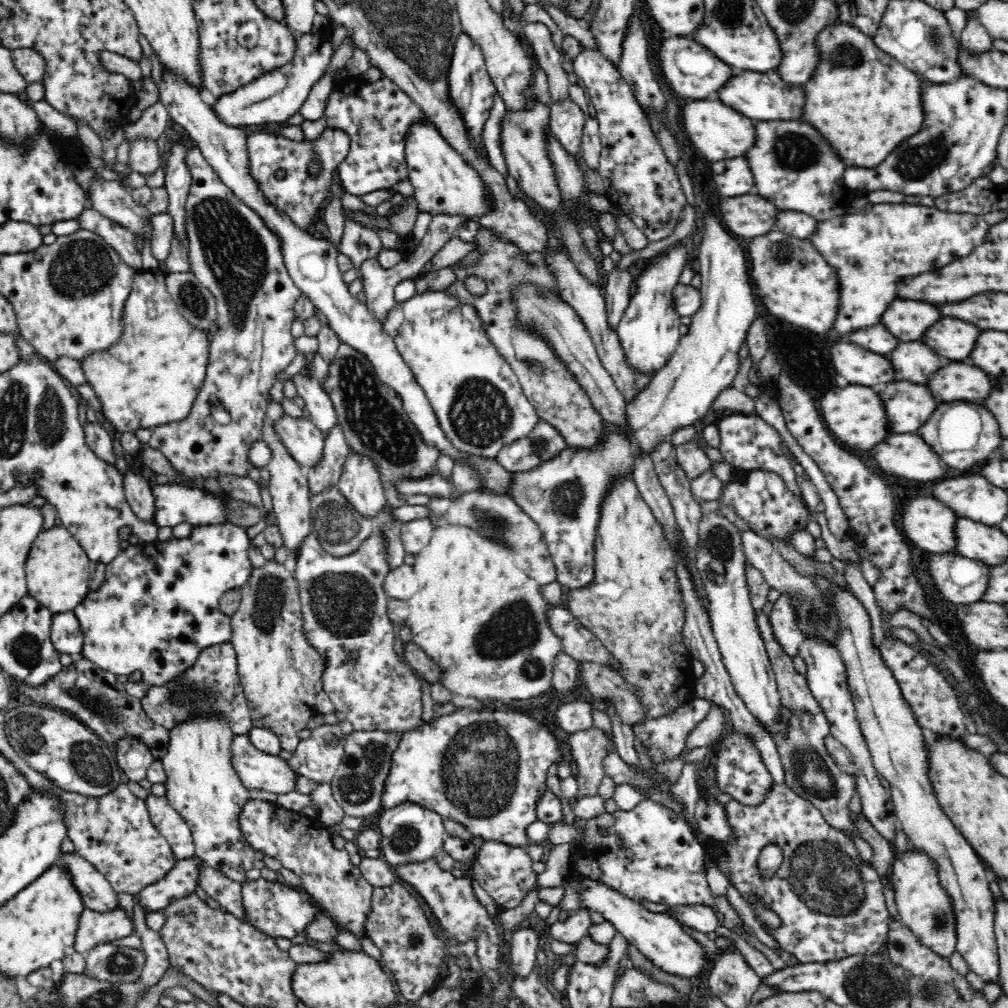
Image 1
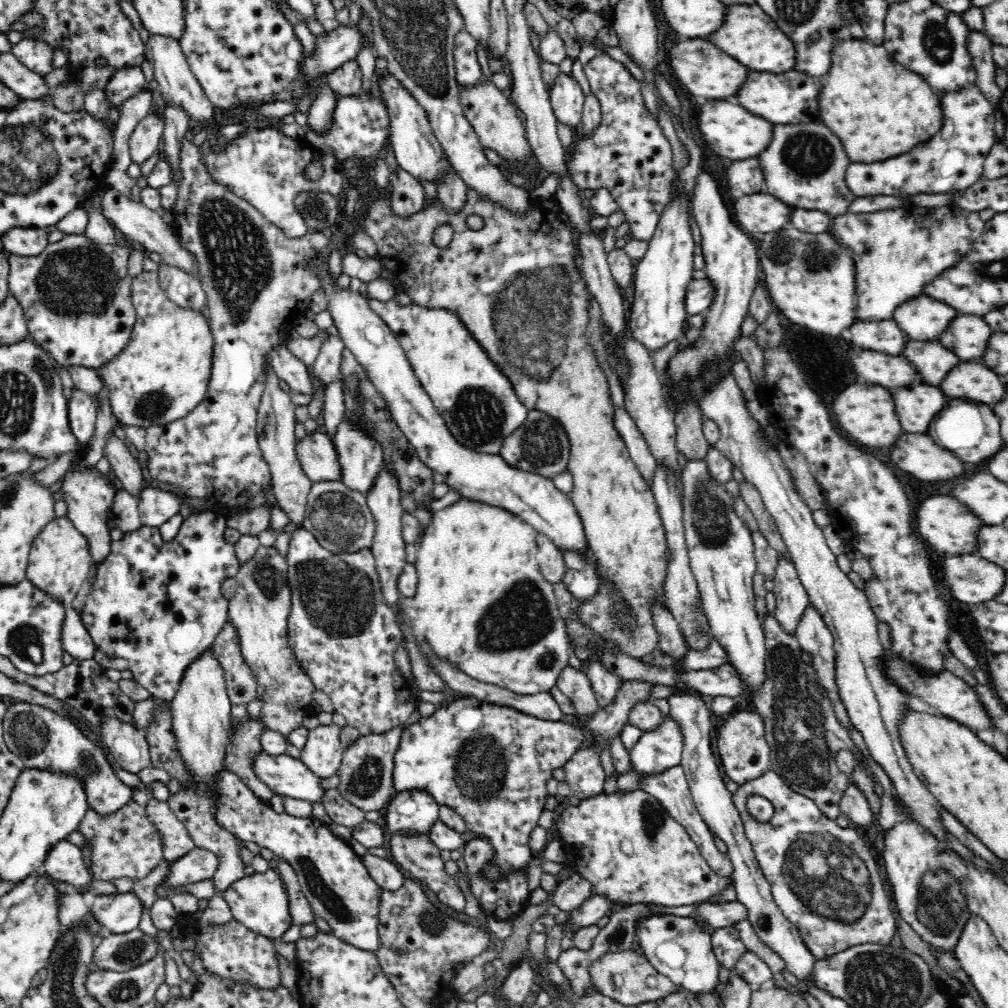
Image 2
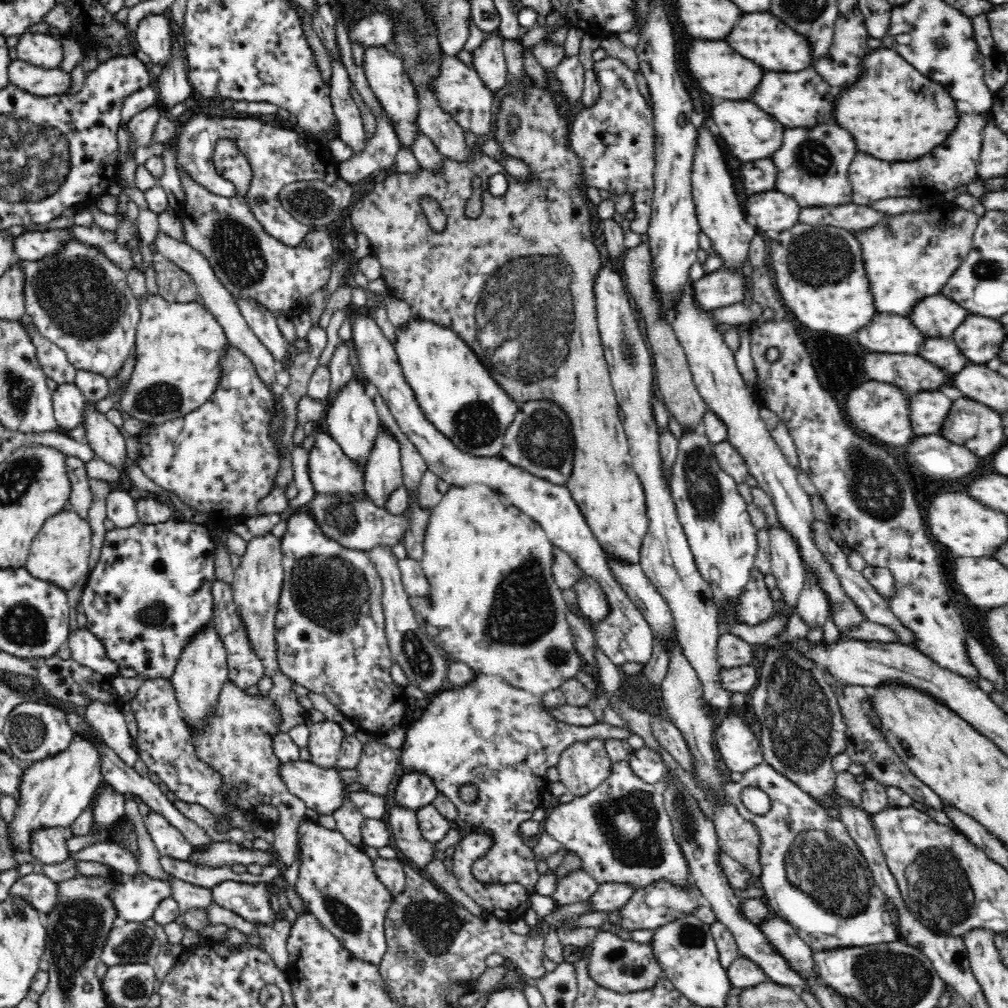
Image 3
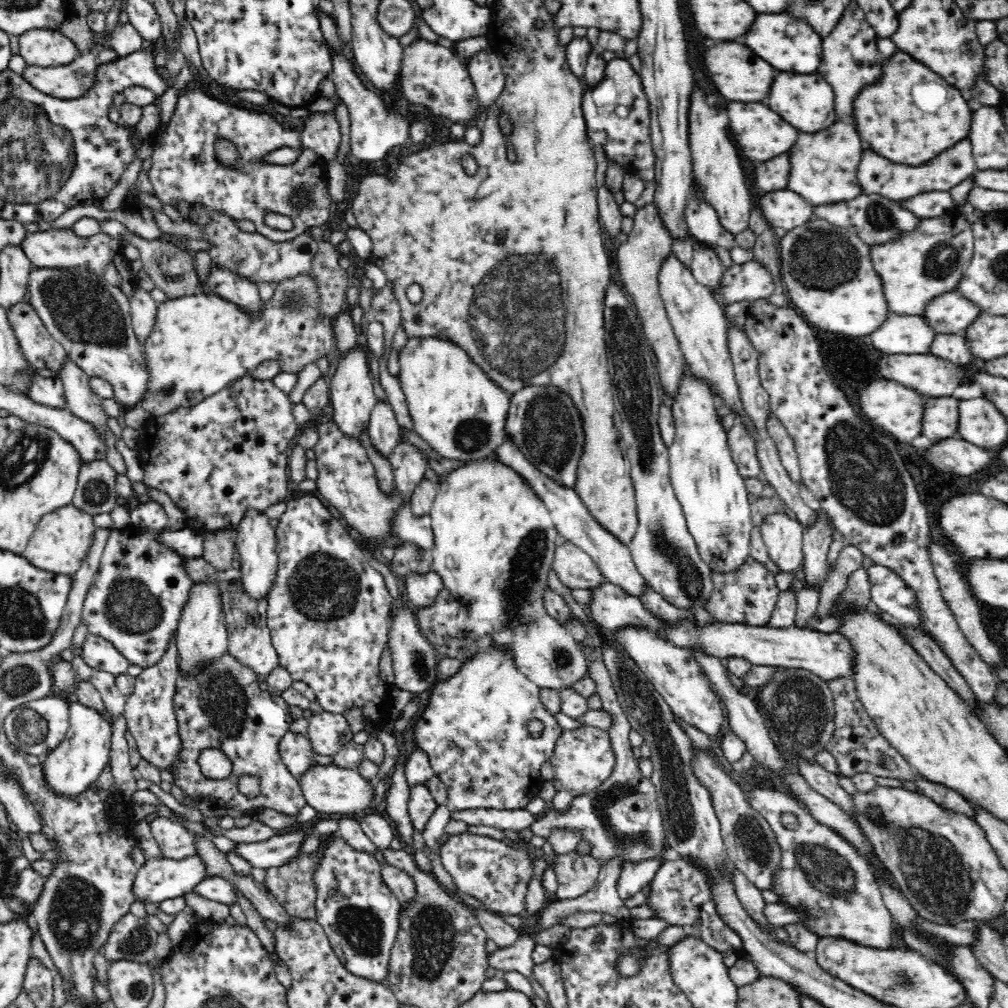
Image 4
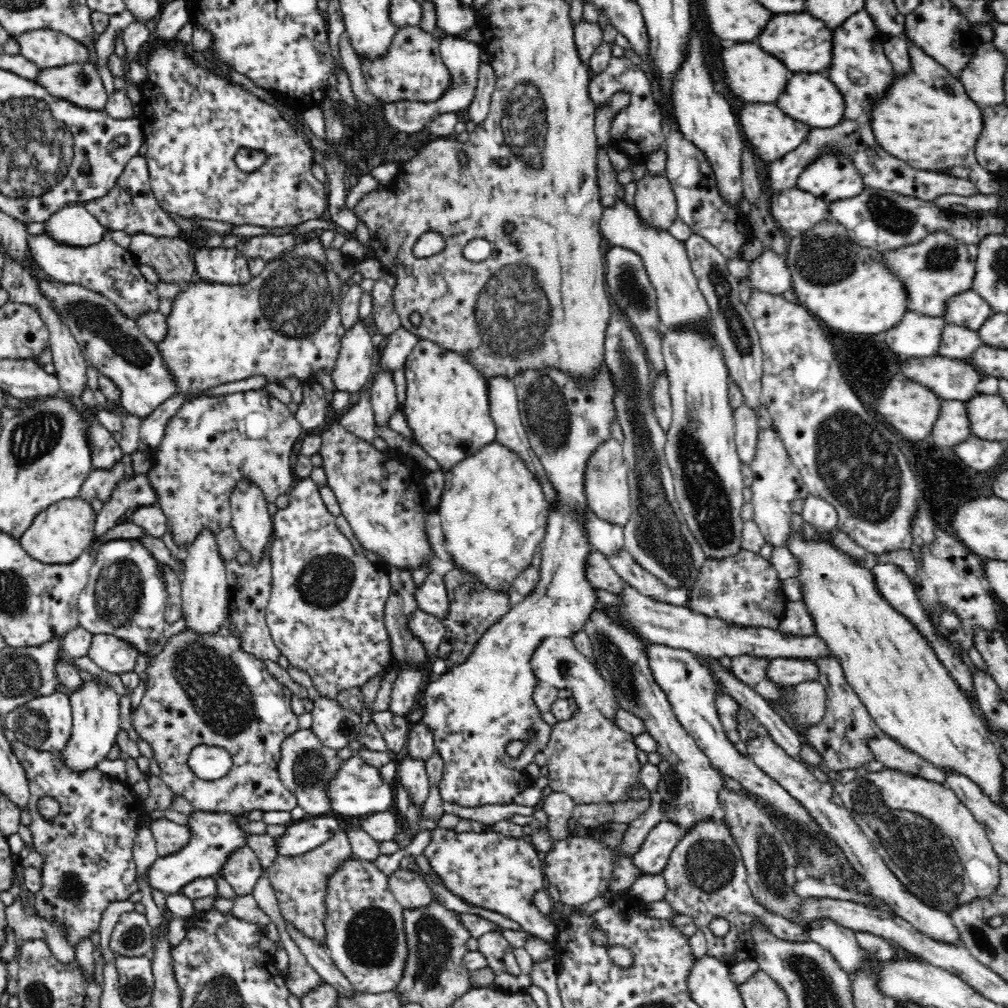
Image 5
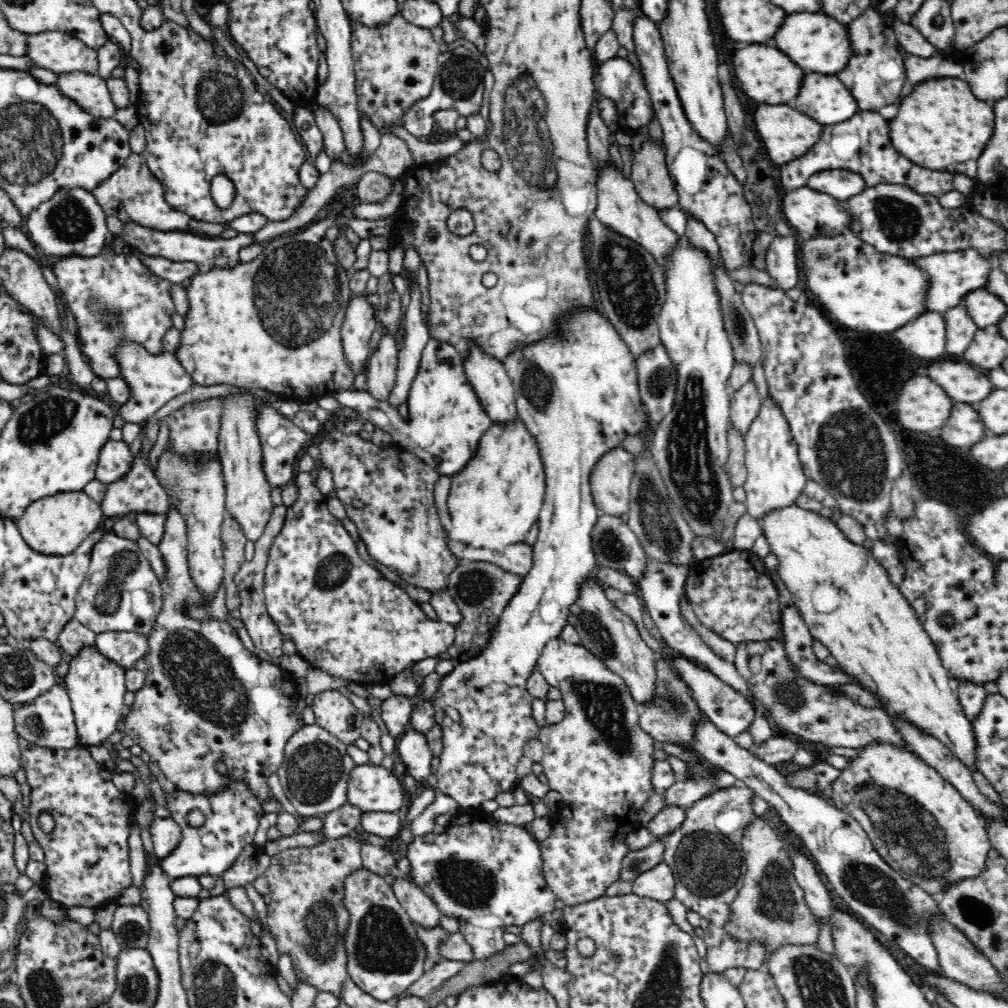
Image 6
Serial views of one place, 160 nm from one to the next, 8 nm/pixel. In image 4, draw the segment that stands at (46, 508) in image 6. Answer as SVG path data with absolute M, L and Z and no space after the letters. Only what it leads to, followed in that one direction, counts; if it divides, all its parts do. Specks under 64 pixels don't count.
M72 503L44 514L21 555L38 568L55 573L76 574L94 538L96 526L92 517L90 513L84 512Z

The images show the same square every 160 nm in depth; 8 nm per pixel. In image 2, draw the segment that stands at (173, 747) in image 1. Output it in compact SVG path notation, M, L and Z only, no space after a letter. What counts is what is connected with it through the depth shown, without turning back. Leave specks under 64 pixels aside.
M206 650L187 666L179 682L179 688L170 700L172 733L178 755L187 770L187 782L181 784L179 790L166 802L178 820L186 825L194 846L206 849L218 857L219 866L212 880L218 890L224 891L234 882L246 877L247 868L239 848L241 840L215 822L215 812L222 797L214 785L223 772L228 772L226 747L231 735L231 707L221 664L218 663L218 659L214 659L209 650Z

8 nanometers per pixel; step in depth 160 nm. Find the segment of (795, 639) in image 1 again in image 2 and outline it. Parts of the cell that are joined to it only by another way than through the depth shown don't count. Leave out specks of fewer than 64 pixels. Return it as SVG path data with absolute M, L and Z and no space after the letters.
M780 556L773 582L776 607L772 615L783 629L795 633L804 610L808 608L809 598L790 557Z

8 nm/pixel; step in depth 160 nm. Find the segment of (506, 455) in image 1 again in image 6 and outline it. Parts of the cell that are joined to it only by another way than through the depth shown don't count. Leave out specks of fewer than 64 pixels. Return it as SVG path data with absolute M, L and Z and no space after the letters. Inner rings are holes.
M572 305L570 310L566 310L560 318L558 318L558 326L546 334L546 336L538 337L533 341L528 341L525 345L516 346L504 358L504 366L508 371L510 380L515 391L515 402L517 406L517 413L522 417L522 421L526 423L526 427L530 429L530 433L536 437L538 447L542 455L542 462L546 473L546 488L545 495L539 515L537 524L539 525L540 533L536 542L533 545L533 563L530 570L524 576L524 582L520 585L518 592L510 599L506 610L500 616L500 622L494 630L494 634L488 642L488 646L482 650L480 656L470 659L468 662L458 663L448 676L444 676L441 680L440 687L430 694L434 702L434 718L435 721L440 723L443 731L443 746L442 754L440 754L440 766L438 766L438 788L442 790L443 794L448 794L459 803L459 807L472 808L481 807L485 801L494 800L494 796L498 792L510 792L510 788L518 786L518 779L516 779L516 766L522 756L524 756L524 742L532 740L532 738L539 738L541 727L536 723L532 717L531 704L533 696L527 691L526 681L531 670L537 666L537 659L546 646L549 640L559 638L561 628L567 624L566 617L569 613L569 606L571 602L577 597L577 586L579 582L592 574L595 564L595 554L591 545L592 528L598 516L598 505L594 501L592 495L590 476L594 470L594 466L598 460L610 452L614 448L622 446L624 440L632 438L632 436L642 436L648 432L650 422L646 416L645 405L641 400L639 394L639 380L637 373L636 356L632 354L630 347L621 339L616 328L601 314L598 305L596 307L588 307L588 305ZM448 710L456 710L458 712L458 720L448 716Z

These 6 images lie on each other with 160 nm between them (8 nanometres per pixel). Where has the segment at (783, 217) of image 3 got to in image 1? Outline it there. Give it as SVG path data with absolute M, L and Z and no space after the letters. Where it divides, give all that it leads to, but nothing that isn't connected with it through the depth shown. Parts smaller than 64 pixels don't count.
M736 196L720 202L722 224L745 241L774 229L779 209L760 196Z

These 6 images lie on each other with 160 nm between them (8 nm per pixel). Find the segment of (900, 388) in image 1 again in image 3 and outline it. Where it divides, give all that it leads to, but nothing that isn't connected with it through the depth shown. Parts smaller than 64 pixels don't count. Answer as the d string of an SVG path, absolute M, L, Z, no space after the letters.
M920 392L918 396L912 396L910 400L914 400L914 404L910 406L914 432L918 436L940 435L952 409L952 400L944 396L942 392Z

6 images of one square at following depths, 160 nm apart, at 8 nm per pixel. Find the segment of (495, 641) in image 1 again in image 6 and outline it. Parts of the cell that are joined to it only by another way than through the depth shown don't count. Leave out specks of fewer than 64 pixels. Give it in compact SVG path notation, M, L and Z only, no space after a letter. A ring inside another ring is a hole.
M520 414L511 421L493 422L483 432L474 458L458 475L452 476L447 507L452 515L452 540L476 547L499 549L507 544L524 541L533 523L537 523L546 488L546 473L536 437L530 433ZM560 638L549 640L537 659L536 667L538 671L544 675L547 684L559 690L559 694L561 694L560 699L565 706L564 718L559 723L541 727L539 734L539 740L544 746L544 756L542 756L541 760L542 767L544 767L543 773L548 777L550 790L554 790L560 795L560 804L558 804L554 816L550 817L550 834L548 834L543 841L539 841L543 860L542 875L544 876L547 886L550 887L550 890L553 890L556 899L562 900L565 905L574 906L604 896L606 888L612 883L620 880L623 868L622 860L624 860L626 854L631 851L628 842L626 842L626 835L641 827L638 818L640 818L642 808L644 808L644 804L650 800L650 797L654 795L654 791L658 791L654 788L655 785L653 782L654 766L657 762L656 758L654 758L654 752L656 752L656 750L662 750L663 744L658 743L650 733L645 732L645 730L641 728L639 723L640 705L634 701L634 697L632 697L632 693L630 693L630 687L626 685L626 681L622 679L622 675L612 671L612 669L604 663L604 660L590 652L588 647L585 647L581 643L570 644Z

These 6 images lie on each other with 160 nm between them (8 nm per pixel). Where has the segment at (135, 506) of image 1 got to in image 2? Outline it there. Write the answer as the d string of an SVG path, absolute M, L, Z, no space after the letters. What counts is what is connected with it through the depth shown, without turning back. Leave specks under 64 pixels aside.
M114 435L106 441L103 454L110 461L111 474L118 485L138 501L145 488L145 467L132 456L124 441Z

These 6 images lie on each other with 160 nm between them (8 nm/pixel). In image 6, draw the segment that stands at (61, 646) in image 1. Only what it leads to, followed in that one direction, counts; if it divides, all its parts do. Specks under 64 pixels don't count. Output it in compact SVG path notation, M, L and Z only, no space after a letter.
M110 631L97 634L96 648L116 661L118 665L132 668L149 649L148 637L138 631Z

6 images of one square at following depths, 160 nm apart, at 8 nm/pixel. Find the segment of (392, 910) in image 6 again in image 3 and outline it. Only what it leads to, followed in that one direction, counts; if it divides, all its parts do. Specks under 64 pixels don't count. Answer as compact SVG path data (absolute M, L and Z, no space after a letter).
M304 819L302 824L298 826L298 836L300 838L297 845L300 851L300 873L296 882L298 896L306 902L309 912L319 920L326 930L336 936L339 943L355 959L380 967L380 962L382 962L388 948L386 916L394 895L378 879L373 859L364 853L361 846L346 840L346 837L337 829L326 829L314 821Z

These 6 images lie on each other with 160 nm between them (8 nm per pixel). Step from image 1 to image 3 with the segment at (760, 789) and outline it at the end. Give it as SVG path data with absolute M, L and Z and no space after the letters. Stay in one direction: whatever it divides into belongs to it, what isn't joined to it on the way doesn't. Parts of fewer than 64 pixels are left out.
M726 715L716 730L721 766L743 774L764 762L761 742L738 715Z

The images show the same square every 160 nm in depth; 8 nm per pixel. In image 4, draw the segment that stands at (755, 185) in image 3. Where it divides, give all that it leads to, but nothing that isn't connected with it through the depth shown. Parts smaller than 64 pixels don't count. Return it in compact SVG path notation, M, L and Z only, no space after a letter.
M784 152L782 156L776 156L770 162L760 162L754 168L756 186L765 193L774 190L784 190L788 186L788 178L792 172L790 152Z

